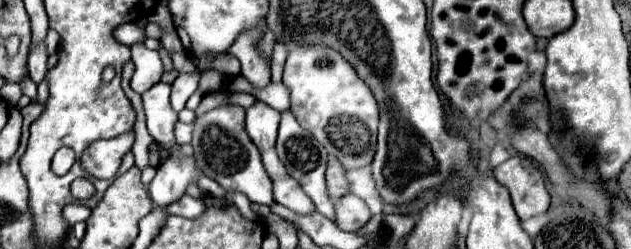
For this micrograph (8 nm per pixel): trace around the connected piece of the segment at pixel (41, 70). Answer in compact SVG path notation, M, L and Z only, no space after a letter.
M37 44L29 54L27 66L29 66L29 76L35 84L39 84L47 74L47 58L49 58L49 54L45 50L45 44Z

